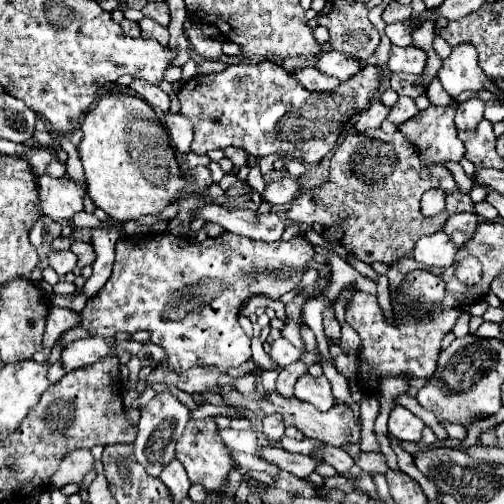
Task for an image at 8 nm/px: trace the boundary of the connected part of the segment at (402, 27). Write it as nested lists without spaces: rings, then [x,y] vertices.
[[[412,16],[412,18],[406,20],[406,22],[388,24],[388,26],[384,28],[384,34],[390,38],[390,42],[392,42],[394,46],[410,46],[410,44],[412,44],[410,30],[412,30],[412,26],[414,26],[414,18],[416,18],[416,16]]]

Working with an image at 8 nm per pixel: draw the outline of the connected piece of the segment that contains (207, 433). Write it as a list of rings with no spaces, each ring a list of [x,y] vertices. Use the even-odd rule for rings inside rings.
[[[212,418],[190,420],[186,424],[186,430],[176,444],[176,458],[186,468],[190,482],[202,484],[206,490],[218,490],[222,484],[226,484],[226,478],[232,470],[232,460],[230,460],[228,448],[222,444],[222,440],[216,432],[216,422]]]

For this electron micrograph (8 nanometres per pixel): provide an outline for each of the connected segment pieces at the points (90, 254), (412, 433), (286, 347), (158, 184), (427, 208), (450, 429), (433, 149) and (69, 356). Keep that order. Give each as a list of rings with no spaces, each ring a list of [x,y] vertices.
[[[74,242],[70,246],[70,250],[78,256],[78,266],[80,268],[82,266],[90,266],[94,262],[94,258],[96,258],[96,252],[94,252],[94,248],[92,248],[90,242]]]
[[[396,406],[390,412],[390,420],[388,420],[388,430],[398,438],[398,440],[408,440],[408,442],[418,442],[422,436],[422,428],[424,422],[420,418],[416,418],[410,410]]]
[[[278,338],[278,340],[272,344],[270,358],[272,358],[274,362],[278,362],[280,366],[286,366],[286,364],[292,364],[292,362],[300,360],[302,354],[304,354],[304,350],[298,350],[298,348],[294,348],[288,340]]]
[[[104,94],[96,108],[92,108],[84,120],[82,120],[82,132],[84,138],[78,146],[80,160],[86,174],[88,184],[88,196],[92,202],[102,208],[112,220],[128,222],[138,220],[142,216],[156,216],[162,212],[168,204],[176,200],[176,196],[188,188],[188,176],[182,172],[176,152],[170,146],[170,138],[166,128],[162,126],[160,118],[154,114],[154,110],[132,94]]]
[[[431,189],[421,198],[421,213],[425,217],[435,216],[445,209],[445,192],[441,189]]]
[[[440,423],[448,434],[448,438],[456,438],[461,442],[466,438],[467,430],[458,424]]]
[[[430,106],[422,112],[418,112],[414,118],[410,118],[408,122],[400,124],[398,130],[418,148],[418,154],[422,158],[424,164],[432,166],[432,164],[446,164],[448,160],[460,162],[460,158],[464,156],[464,144],[458,138],[458,130],[454,124],[454,114],[456,114],[456,106]]]
[[[82,338],[76,342],[70,342],[64,350],[62,350],[62,362],[64,362],[64,370],[72,372],[78,370],[82,366],[90,366],[106,356],[116,356],[114,352],[114,338]]]

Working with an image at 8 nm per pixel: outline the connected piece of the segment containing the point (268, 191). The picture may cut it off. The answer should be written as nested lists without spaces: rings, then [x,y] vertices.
[[[280,178],[276,182],[270,182],[264,192],[260,194],[262,202],[268,202],[270,206],[292,202],[298,194],[298,182],[292,178]]]

